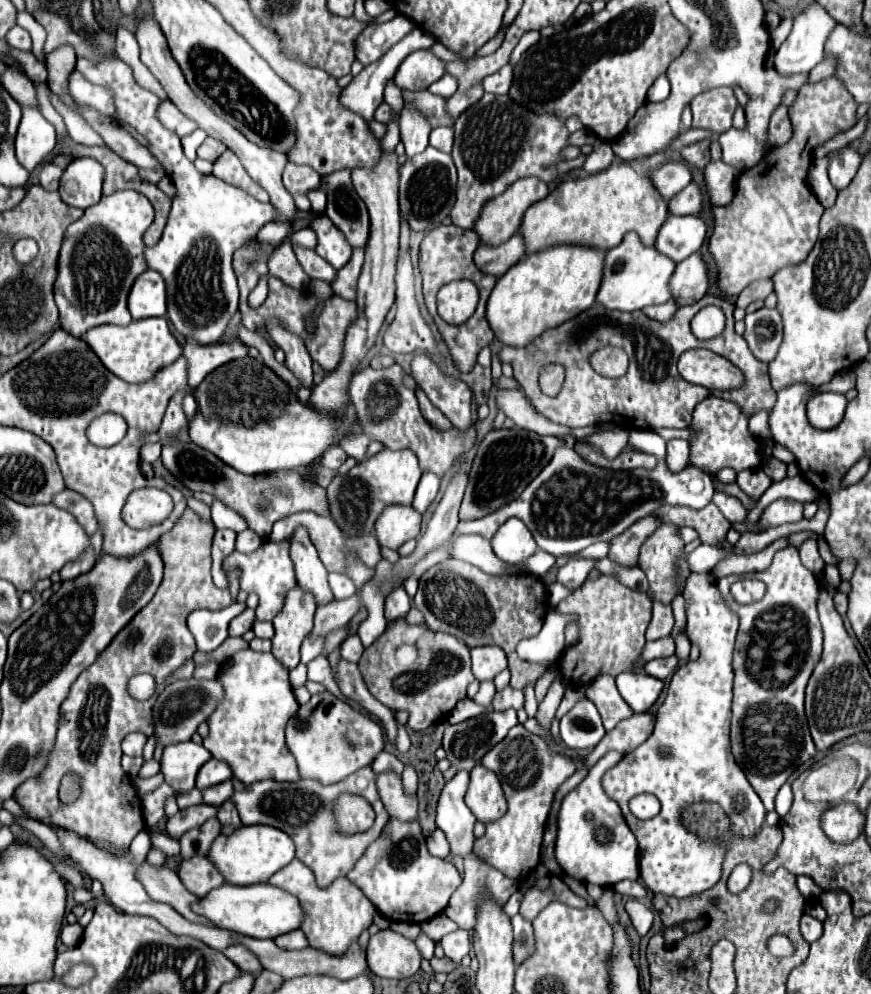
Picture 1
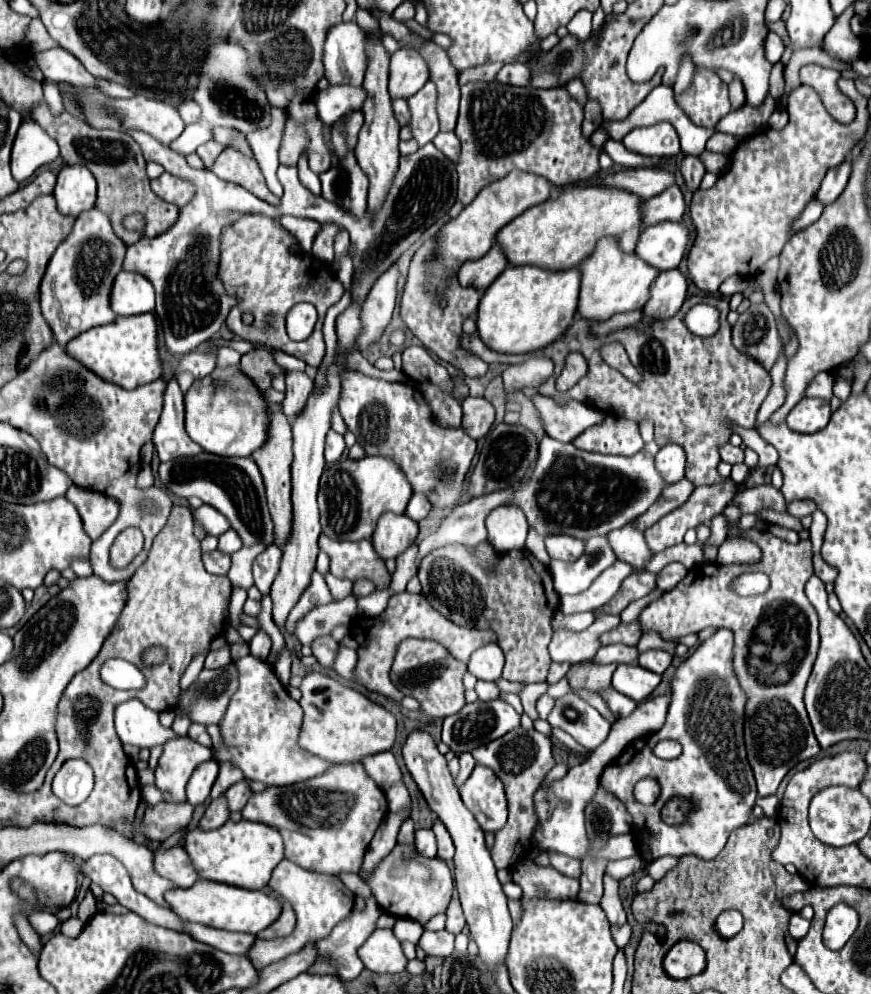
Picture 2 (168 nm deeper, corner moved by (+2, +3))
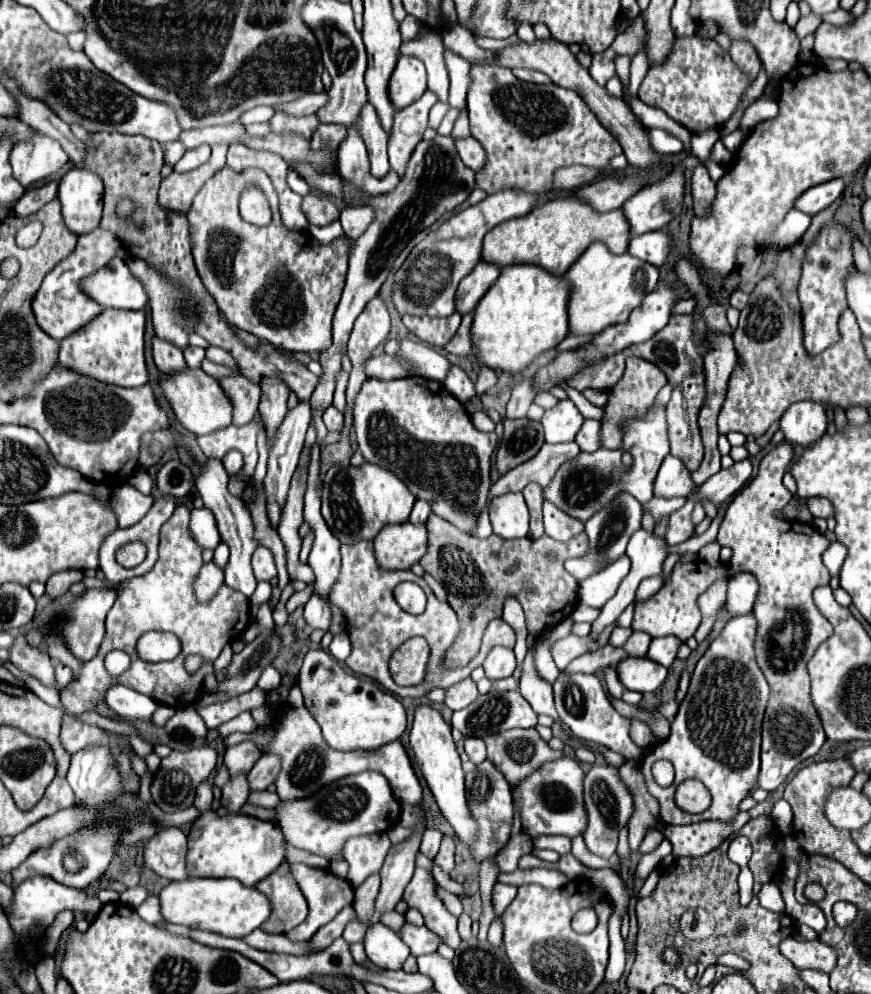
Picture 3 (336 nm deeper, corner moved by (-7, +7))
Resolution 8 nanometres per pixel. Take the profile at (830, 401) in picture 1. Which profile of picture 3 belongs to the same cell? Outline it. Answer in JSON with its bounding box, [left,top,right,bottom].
[781,401,827,445]

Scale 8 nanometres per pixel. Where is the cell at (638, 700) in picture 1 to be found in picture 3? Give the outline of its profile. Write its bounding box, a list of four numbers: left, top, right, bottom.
[617,657,667,693]

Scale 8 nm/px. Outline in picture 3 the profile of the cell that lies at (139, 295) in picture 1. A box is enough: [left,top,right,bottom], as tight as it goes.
[83,257,149,309]

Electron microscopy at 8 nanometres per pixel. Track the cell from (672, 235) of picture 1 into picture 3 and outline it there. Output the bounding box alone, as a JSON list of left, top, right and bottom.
[629,229,673,267]

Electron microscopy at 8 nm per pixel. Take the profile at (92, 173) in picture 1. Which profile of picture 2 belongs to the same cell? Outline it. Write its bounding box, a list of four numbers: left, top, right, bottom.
[54,165,96,217]

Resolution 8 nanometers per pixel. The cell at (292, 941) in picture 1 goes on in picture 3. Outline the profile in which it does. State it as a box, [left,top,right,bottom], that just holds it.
[257,863,307,933]

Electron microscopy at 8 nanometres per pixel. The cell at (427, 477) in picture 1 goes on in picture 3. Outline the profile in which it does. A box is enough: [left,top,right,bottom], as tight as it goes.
[409,499,431,523]

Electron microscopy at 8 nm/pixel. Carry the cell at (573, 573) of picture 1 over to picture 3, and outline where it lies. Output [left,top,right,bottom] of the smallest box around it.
[543,501,583,541]

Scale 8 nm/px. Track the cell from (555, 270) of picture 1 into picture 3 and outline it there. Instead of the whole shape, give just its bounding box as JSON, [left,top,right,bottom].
[473,265,571,373]

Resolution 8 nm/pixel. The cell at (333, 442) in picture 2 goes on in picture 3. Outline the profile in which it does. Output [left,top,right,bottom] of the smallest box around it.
[323,405,343,433]

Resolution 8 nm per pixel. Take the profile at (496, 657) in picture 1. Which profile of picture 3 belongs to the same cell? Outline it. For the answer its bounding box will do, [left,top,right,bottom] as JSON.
[483,647,515,681]

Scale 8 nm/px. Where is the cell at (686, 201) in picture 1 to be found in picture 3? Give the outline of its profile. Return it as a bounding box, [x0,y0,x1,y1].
[623,163,685,235]

